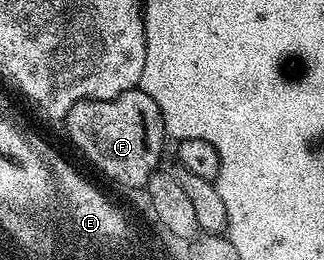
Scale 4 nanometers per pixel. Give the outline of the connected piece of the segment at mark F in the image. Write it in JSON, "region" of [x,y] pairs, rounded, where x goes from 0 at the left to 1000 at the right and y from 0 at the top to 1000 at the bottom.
{"region":[[[432,338],[370,354],[333,385],[247,385],[222,400],[198,481],[216,546],[318,669],[377,715],[448,719],[451,696],[491,650],[500,558],[519,546],[506,462],[481,385]]]}

